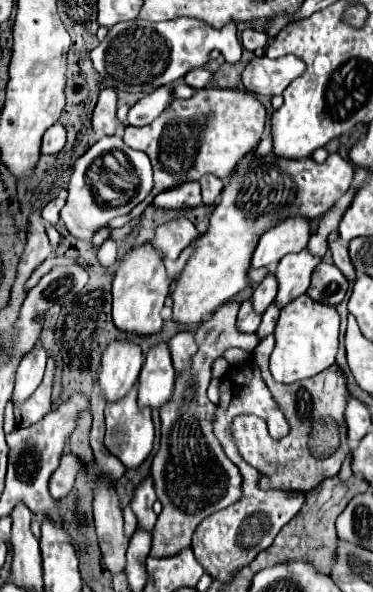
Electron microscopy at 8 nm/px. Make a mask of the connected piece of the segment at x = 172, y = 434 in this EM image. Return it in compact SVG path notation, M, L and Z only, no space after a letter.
M230 301L222 305L214 315L210 315L196 331L196 345L198 351L192 357L192 369L176 379L174 397L168 405L162 407L162 441L160 451L152 461L152 481L156 495L162 503L162 513L158 515L154 535L152 535L152 557L170 557L176 555L180 549L190 545L192 533L202 519L208 515L232 505L242 497L242 477L232 465L232 461L224 455L218 439L212 433L212 419L214 419L214 403L206 397L206 389L210 385L210 367L212 377L220 379L228 369L228 361L224 355L230 347L250 349L258 345L258 335L242 333L236 327L240 303Z

